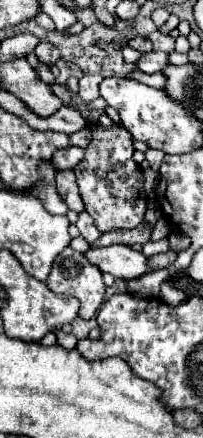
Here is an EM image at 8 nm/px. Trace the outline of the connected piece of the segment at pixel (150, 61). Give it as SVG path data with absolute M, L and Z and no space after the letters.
M148 52L148 54L142 54L142 58L138 60L138 68L142 70L142 72L148 72L148 74L152 74L152 72L160 72L164 66L168 64L168 52Z

